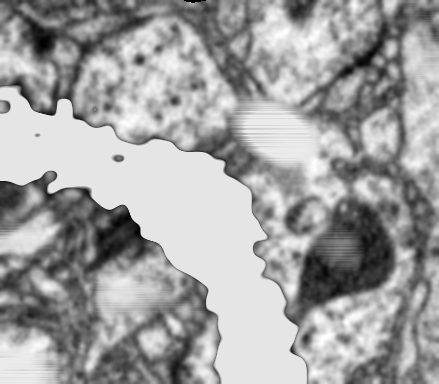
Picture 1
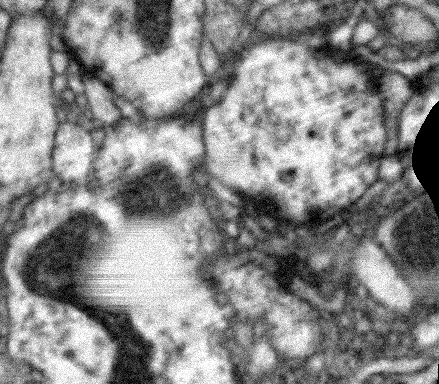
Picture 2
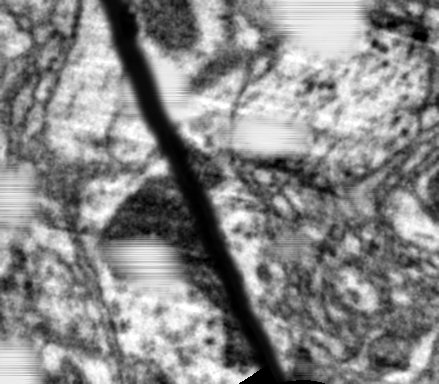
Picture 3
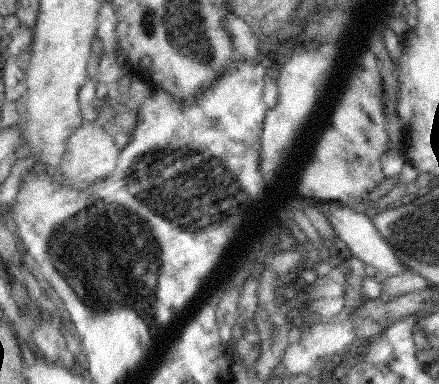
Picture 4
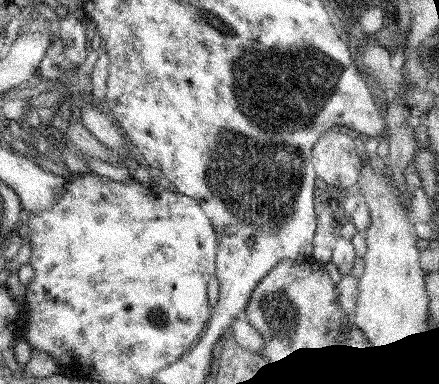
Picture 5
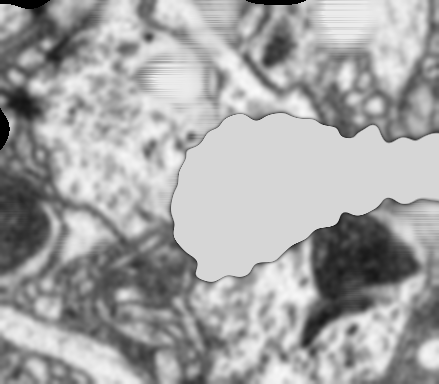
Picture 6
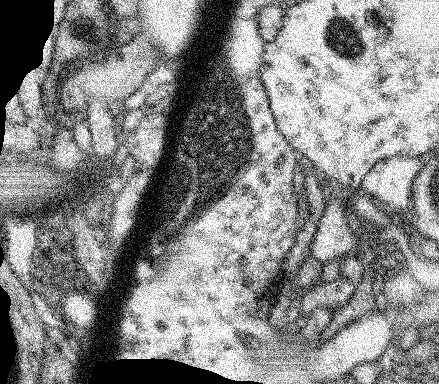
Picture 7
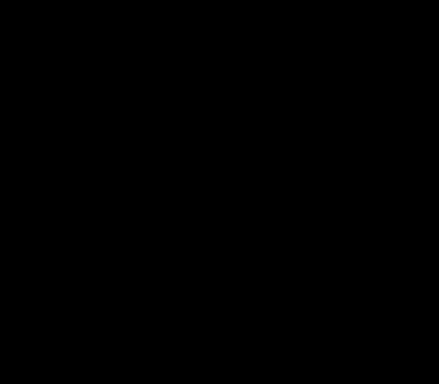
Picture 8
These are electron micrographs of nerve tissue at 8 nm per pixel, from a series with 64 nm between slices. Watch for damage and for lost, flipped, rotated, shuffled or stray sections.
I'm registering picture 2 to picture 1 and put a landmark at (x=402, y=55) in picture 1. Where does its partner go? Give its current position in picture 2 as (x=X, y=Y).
(x=45, y=66)

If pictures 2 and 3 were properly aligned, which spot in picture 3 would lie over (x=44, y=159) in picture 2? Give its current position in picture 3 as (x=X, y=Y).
(x=102, y=142)

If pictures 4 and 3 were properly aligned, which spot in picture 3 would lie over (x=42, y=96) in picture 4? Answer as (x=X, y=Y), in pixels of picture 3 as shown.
(x=79, y=93)

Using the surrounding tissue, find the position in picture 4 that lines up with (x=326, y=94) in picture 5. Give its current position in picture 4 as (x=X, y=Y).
(x=64, y=230)

